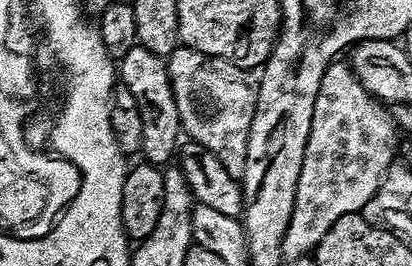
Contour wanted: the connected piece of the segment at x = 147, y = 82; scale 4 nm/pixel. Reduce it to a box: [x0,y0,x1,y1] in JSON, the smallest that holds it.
[120,45,183,165]

